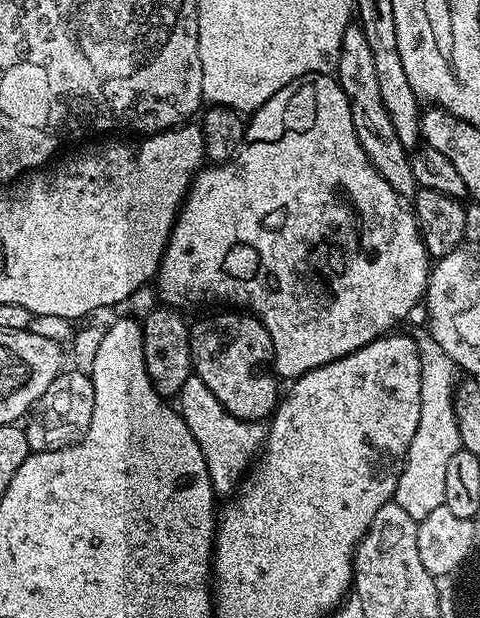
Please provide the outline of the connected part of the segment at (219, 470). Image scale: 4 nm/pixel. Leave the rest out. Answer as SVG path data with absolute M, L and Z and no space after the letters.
M196 374L189 375L187 382L183 382L180 400L179 411L187 422L187 430L191 430L195 442L199 442L199 450L203 450L214 493L232 493L242 483L255 457L262 451L267 435L266 425L256 420L235 418L220 404L215 394L207 390L205 383Z

